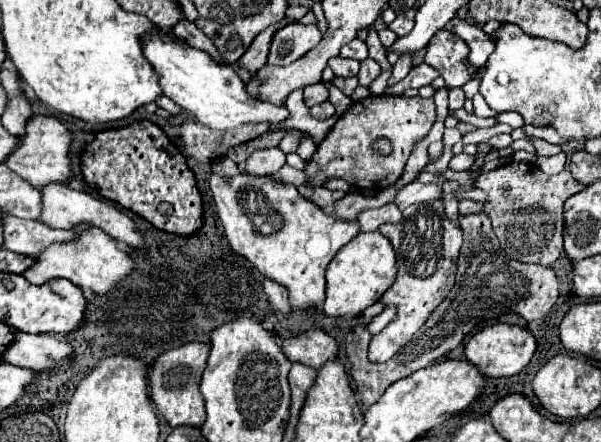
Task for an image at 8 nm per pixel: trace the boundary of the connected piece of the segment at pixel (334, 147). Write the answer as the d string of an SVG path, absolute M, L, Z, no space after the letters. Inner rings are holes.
M368 96L360 102L354 102L334 124L334 128L328 132L328 136L324 138L324 142L318 146L312 162L306 164L306 176L310 178L310 186L322 186L328 178L342 178L346 180L350 186L354 188L368 188L368 190L384 190L384 186L392 186L392 182L396 182L404 170L406 160L412 154L412 148L418 140L428 136L428 130L434 126L436 122L436 108L434 108L434 100L432 98L404 98L404 96ZM376 138L386 138L392 142L392 154L382 156L376 154L374 140Z

